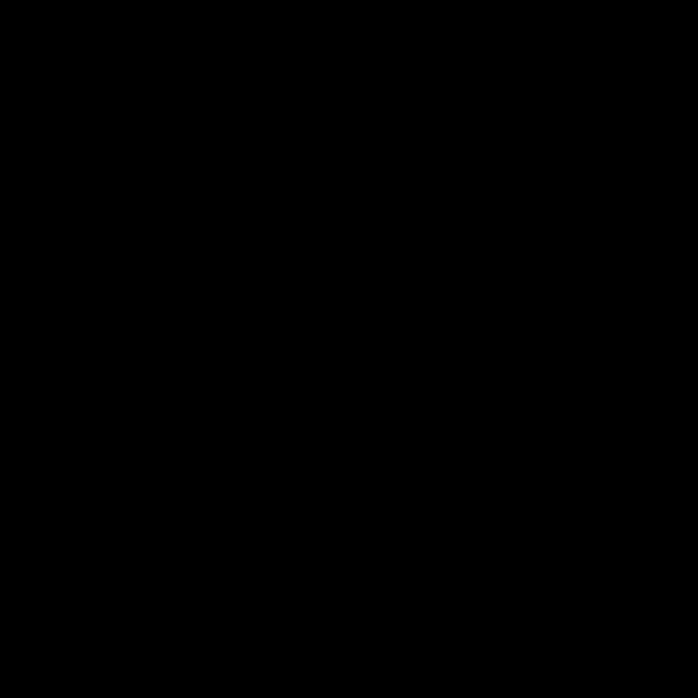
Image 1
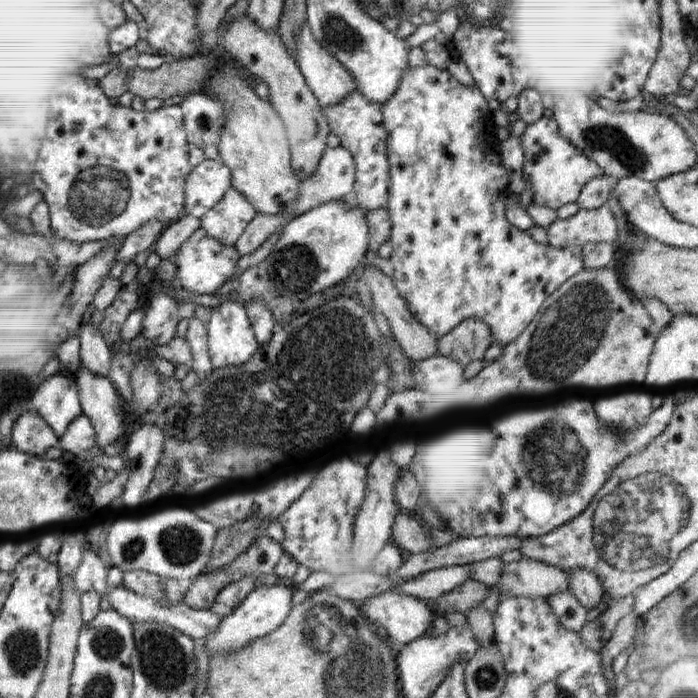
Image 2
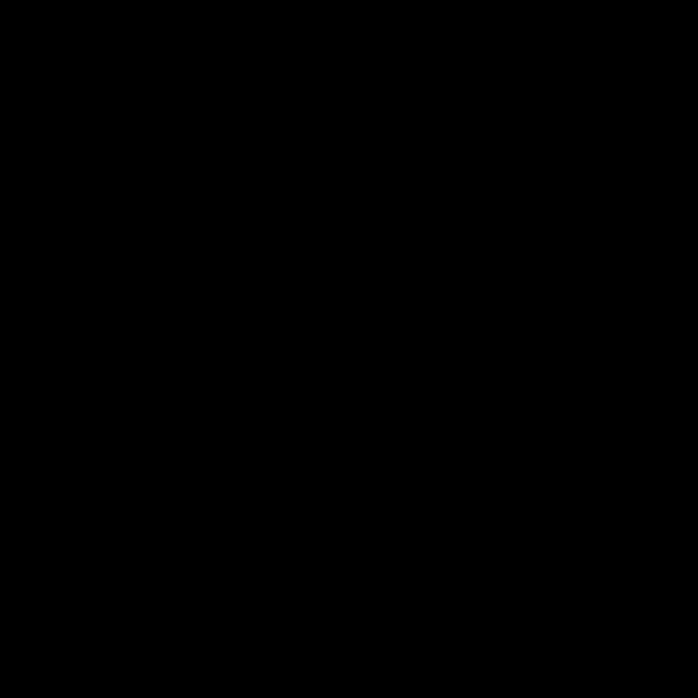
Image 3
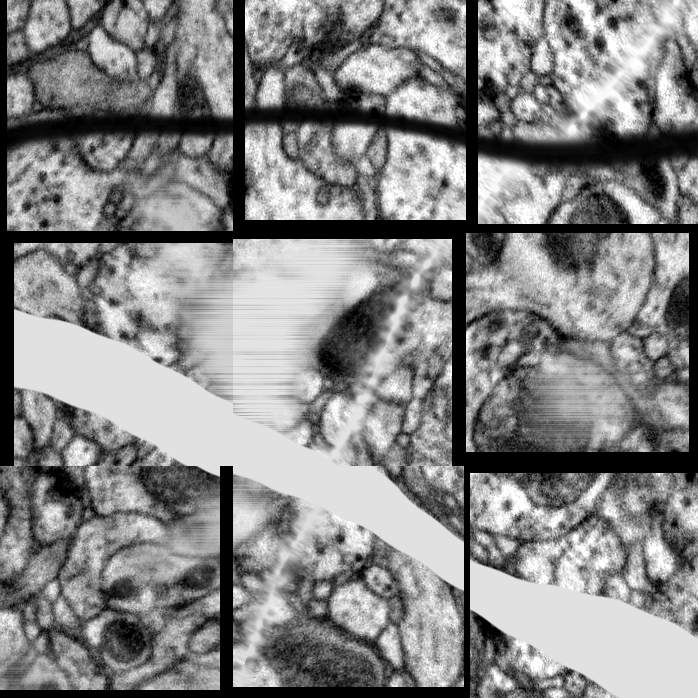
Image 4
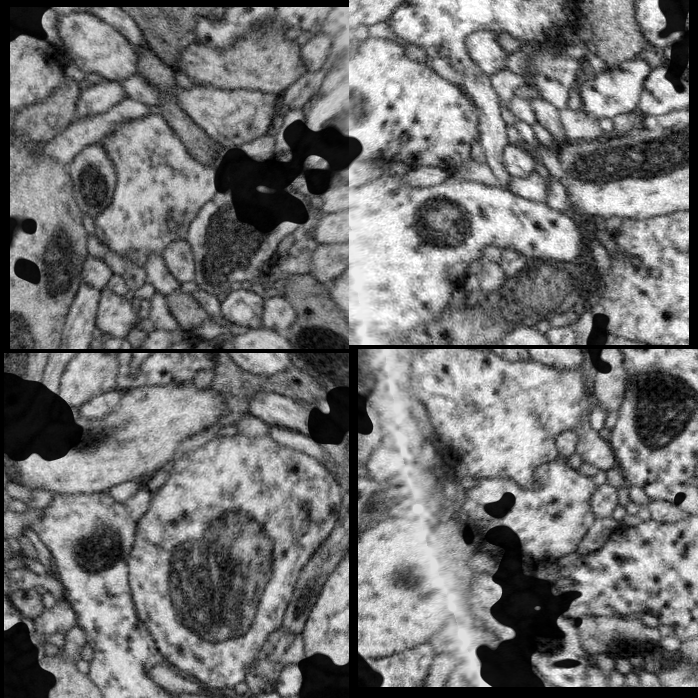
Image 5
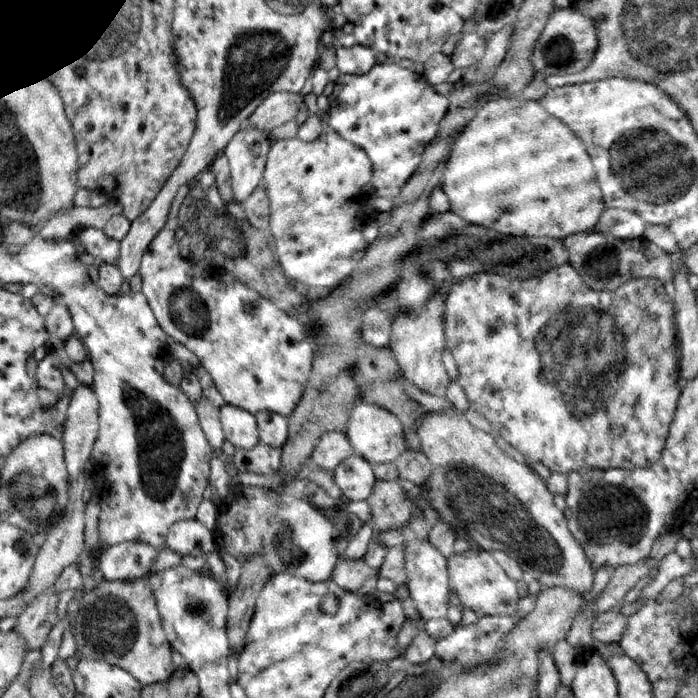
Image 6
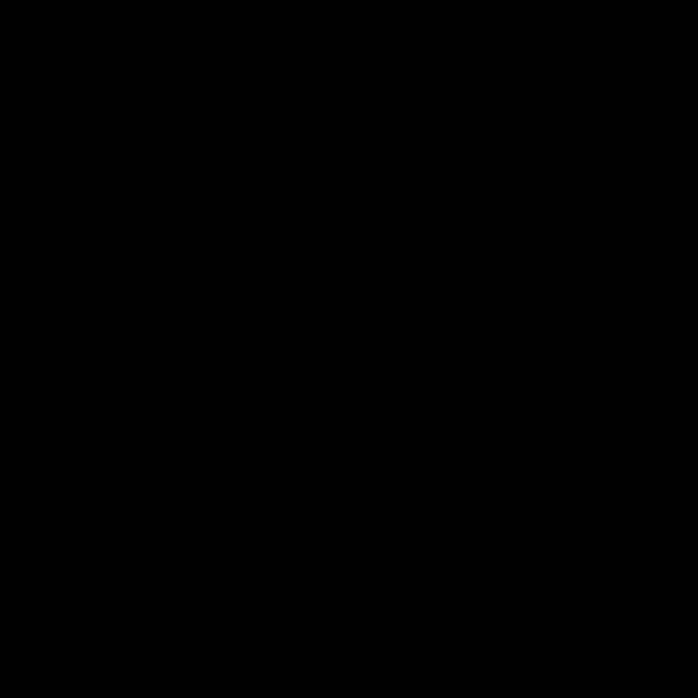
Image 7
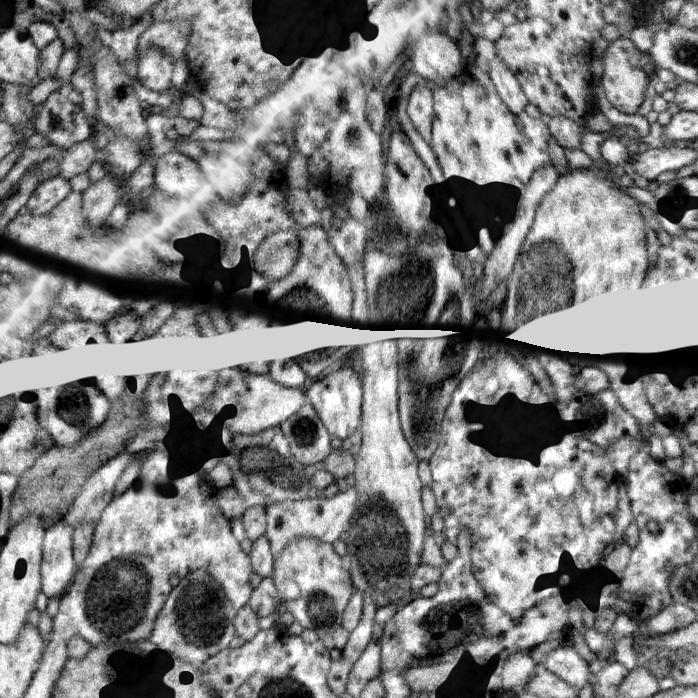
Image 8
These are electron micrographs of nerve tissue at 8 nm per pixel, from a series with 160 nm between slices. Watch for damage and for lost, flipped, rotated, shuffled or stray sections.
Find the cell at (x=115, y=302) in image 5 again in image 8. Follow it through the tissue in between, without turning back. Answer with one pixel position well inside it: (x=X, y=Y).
(x=327, y=519)

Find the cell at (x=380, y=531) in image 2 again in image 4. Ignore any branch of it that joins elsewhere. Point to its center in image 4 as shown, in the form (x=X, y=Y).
(x=389, y=421)

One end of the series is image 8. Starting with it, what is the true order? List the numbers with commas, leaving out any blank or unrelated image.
8, 6, 5, 4, 2

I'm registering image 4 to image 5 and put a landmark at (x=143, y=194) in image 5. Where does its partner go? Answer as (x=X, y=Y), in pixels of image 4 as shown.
(x=132, y=589)

